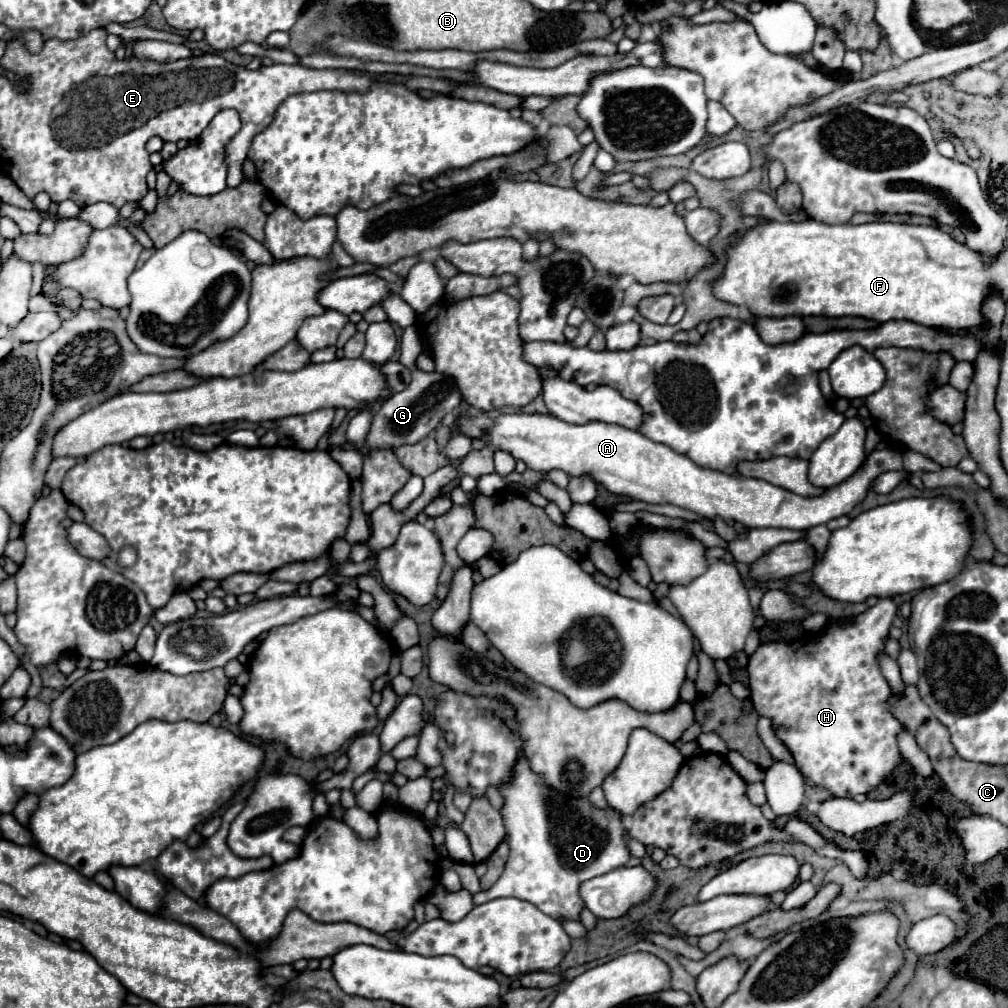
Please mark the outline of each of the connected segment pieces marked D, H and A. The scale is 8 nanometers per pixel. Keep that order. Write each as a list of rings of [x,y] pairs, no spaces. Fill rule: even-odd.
[[[520,750],[518,760],[512,766],[512,774],[506,782],[500,786],[500,794],[504,796],[504,806],[500,808],[504,828],[506,828],[506,842],[510,844],[510,854],[506,860],[506,868],[498,882],[490,890],[482,890],[472,896],[474,904],[480,906],[494,898],[520,898],[536,904],[544,914],[552,918],[564,918],[564,920],[580,920],[580,912],[586,908],[582,896],[580,896],[580,884],[584,880],[590,880],[594,876],[612,872],[616,868],[622,868],[632,858],[626,842],[624,832],[626,826],[622,824],[624,818],[618,810],[606,808],[600,810],[590,804],[588,798],[568,798],[560,792],[556,792],[552,786],[546,784],[542,774],[532,772],[530,760]]]
[[[880,598],[876,606],[868,608],[864,614],[856,616],[856,622],[846,626],[846,628],[840,628],[836,624],[830,624],[826,626],[822,632],[818,634],[812,634],[808,636],[808,640],[800,640],[800,642],[794,642],[794,644],[786,644],[786,642],[770,642],[770,644],[762,644],[748,660],[748,674],[750,674],[750,688],[752,688],[752,704],[756,708],[756,712],[760,716],[766,716],[774,722],[776,726],[776,732],[778,736],[782,738],[782,742],[788,746],[788,750],[792,752],[800,772],[814,784],[818,786],[824,786],[828,788],[830,792],[834,792],[838,798],[852,798],[856,794],[866,794],[870,792],[872,788],[876,788],[876,784],[880,784],[880,780],[884,780],[884,776],[890,776],[892,774],[892,768],[896,768],[896,764],[900,764],[902,756],[900,756],[900,750],[898,750],[898,744],[896,744],[896,734],[902,730],[902,724],[890,714],[888,710],[888,696],[892,694],[888,682],[884,680],[880,668],[878,668],[878,652],[884,650],[884,640],[888,636],[888,628],[892,626],[892,618],[896,616],[896,602],[894,598]]]
[[[474,414],[460,418],[460,432],[472,438],[482,438],[490,442],[496,450],[504,448],[506,452],[512,452],[516,460],[524,460],[528,468],[536,472],[548,472],[554,468],[564,470],[568,476],[582,476],[592,474],[592,478],[600,484],[604,484],[612,494],[628,496],[632,500],[642,500],[648,504],[674,504],[686,510],[692,510],[700,516],[720,516],[724,520],[732,518],[746,528],[790,528],[790,530],[808,530],[818,524],[826,524],[834,518],[840,518],[844,514],[850,514],[858,502],[862,502],[872,488],[872,482],[882,474],[890,470],[904,470],[902,466],[902,454],[896,448],[882,448],[868,454],[866,462],[842,484],[826,488],[820,496],[796,496],[794,492],[788,492],[786,488],[776,488],[774,484],[768,484],[766,480],[756,478],[744,478],[738,474],[726,474],[720,470],[704,468],[692,462],[688,456],[674,452],[666,444],[652,442],[644,434],[636,430],[628,430],[616,424],[602,424],[602,422],[588,422],[588,424],[568,424],[564,420],[558,420],[550,414],[506,414],[500,418],[488,418],[486,414]]]

